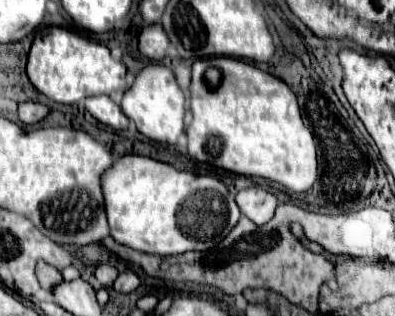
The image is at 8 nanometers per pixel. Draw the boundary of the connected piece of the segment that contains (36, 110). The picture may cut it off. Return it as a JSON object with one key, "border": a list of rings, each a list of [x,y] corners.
{"border":[[[26,101],[26,103],[20,103],[18,105],[18,117],[22,123],[26,125],[32,125],[32,123],[38,123],[46,117],[48,109],[40,103],[32,103],[32,101]]]}

